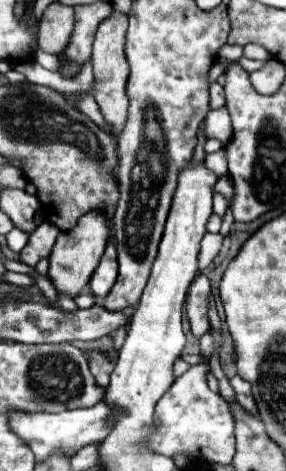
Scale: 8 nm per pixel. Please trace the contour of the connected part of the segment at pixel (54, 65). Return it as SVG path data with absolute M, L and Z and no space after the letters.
M39 47L33 51L33 59L37 61L41 66L45 67L45 69L51 71L59 71L60 68L60 60L58 57L53 57L53 55L47 55L47 53L43 53Z

